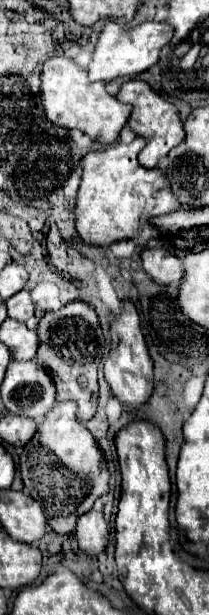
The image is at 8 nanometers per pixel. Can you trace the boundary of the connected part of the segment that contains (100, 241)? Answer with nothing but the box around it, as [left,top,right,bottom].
[75,136,181,246]

